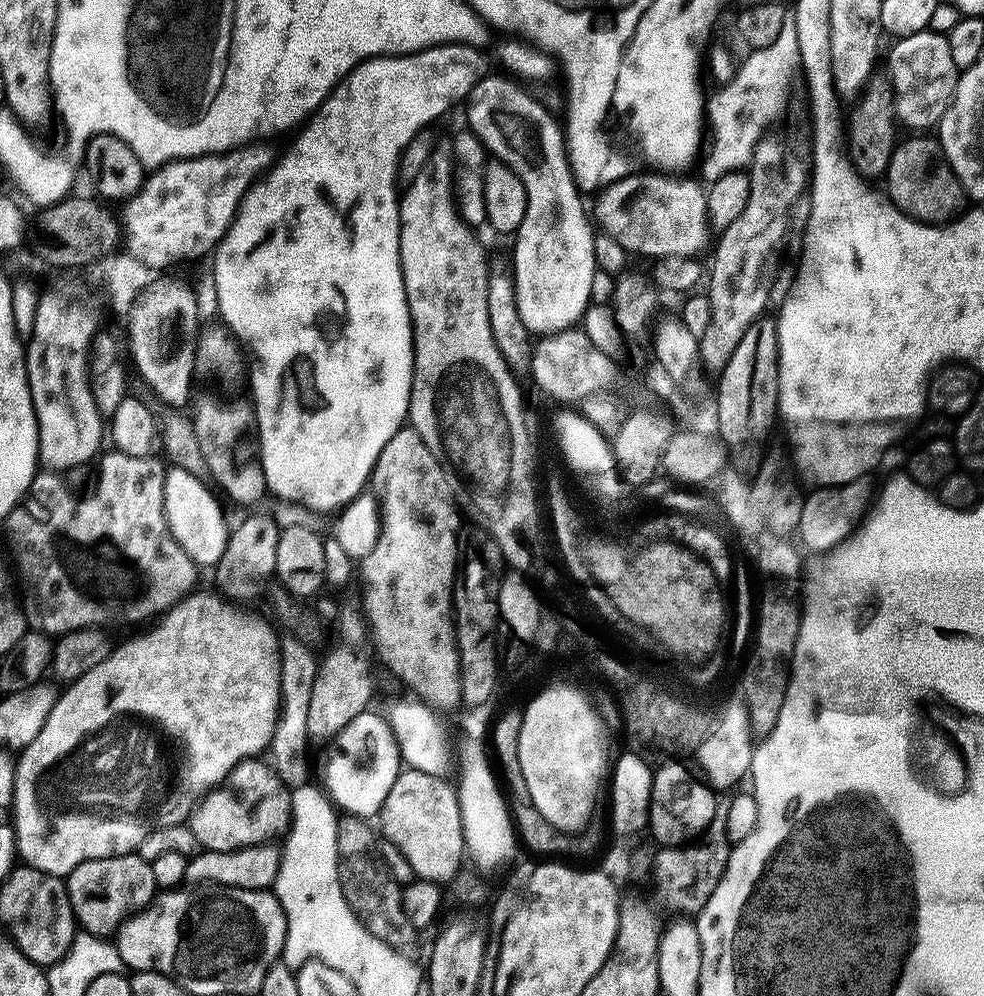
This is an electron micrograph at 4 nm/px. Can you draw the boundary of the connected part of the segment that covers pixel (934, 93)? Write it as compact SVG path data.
M925 30L899 37L893 44L896 45L888 52L888 76L892 79L892 92L896 95L896 104L894 100L895 115L897 117L913 116L916 120L939 121L942 110L947 108L951 101L952 90L956 87L958 79L958 69L950 58L947 37L938 32Z

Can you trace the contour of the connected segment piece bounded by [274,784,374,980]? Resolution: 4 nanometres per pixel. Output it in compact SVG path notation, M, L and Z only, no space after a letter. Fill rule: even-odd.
M308 784L298 787L291 789L292 818L283 837L280 869L274 885L276 900L284 911L282 962L288 968L299 970L309 960L321 960L349 980L352 974L358 974L354 970L360 970L360 964L354 962L358 962L362 936L374 938L374 934L358 922L342 894L337 809L319 787L311 788Z

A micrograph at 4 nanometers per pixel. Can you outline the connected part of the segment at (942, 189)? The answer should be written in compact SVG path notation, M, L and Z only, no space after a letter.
M916 136L913 140L901 139L892 151L886 173L887 180L887 199L911 220L918 220L922 224L943 226L955 220L966 204L964 187L952 173L952 167L944 159L940 141L936 138L927 140L924 136Z

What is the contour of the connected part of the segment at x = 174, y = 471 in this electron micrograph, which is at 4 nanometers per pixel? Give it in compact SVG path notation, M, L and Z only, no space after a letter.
M169 467L164 478L164 513L171 536L182 546L187 556L197 567L212 568L226 550L230 524L227 524L217 500L203 482L201 477L182 468Z

